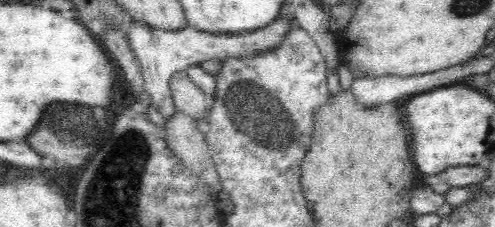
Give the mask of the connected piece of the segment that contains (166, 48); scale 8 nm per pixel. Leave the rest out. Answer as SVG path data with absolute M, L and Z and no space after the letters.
M130 17L128 29L125 31L128 44L140 64L146 93L164 118L170 118L177 111L170 89L170 78L173 73L186 71L190 66L196 66L201 61L208 61L208 59L226 59L228 55L242 57L242 55L254 55L257 52L268 51L269 48L276 47L276 43L280 43L280 39L284 39L284 35L288 33L288 27L290 27L290 20L285 18L274 20L253 32L228 37L223 34L215 35L207 31L200 31L192 26L182 29L158 29Z

